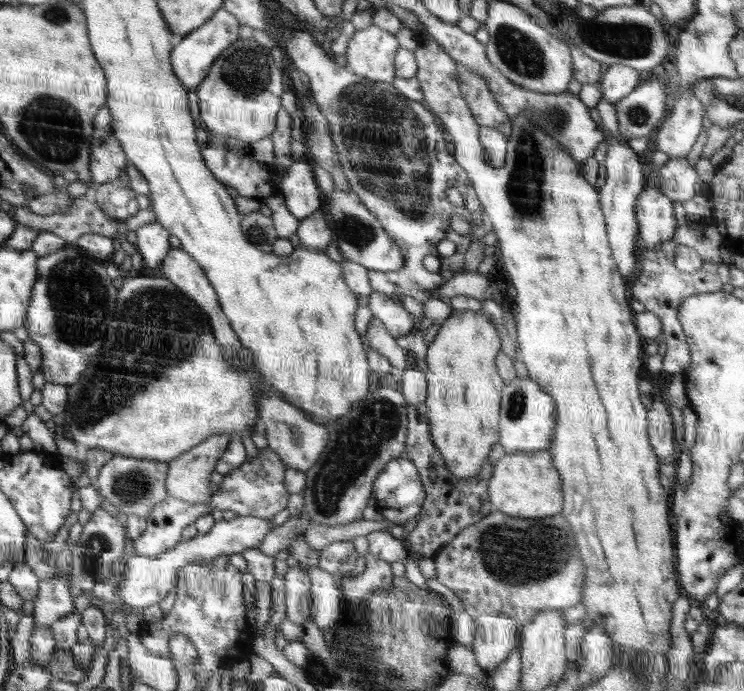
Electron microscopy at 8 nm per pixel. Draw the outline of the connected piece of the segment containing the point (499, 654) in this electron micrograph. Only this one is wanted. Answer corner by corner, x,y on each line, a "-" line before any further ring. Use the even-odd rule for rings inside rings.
478,615
473,618
475,632
472,640
477,663
492,674
503,660
519,646
516,641
518,623
506,615

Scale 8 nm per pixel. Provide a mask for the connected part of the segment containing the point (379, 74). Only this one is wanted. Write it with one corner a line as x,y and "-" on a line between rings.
371,25
356,31
348,42
346,67
370,81
392,82
398,49
395,34

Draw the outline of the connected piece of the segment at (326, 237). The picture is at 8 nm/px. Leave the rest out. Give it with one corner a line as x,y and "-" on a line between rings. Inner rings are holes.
322,208
300,220
297,228
300,246
324,251
333,236
328,223
329,221

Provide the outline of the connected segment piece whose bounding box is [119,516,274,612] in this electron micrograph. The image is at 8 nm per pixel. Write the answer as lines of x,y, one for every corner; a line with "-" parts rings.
238,516
232,520
223,519
215,522
214,526
204,534
196,535
191,539
183,539
174,548
155,557
124,556
126,566
124,581
119,582
119,594
127,608
136,608
139,612
146,607
160,602
169,590
174,588
177,581
177,572
184,565
192,561
212,561
221,554
238,554
244,549
254,548
264,540
264,537
274,527
270,520
258,517

